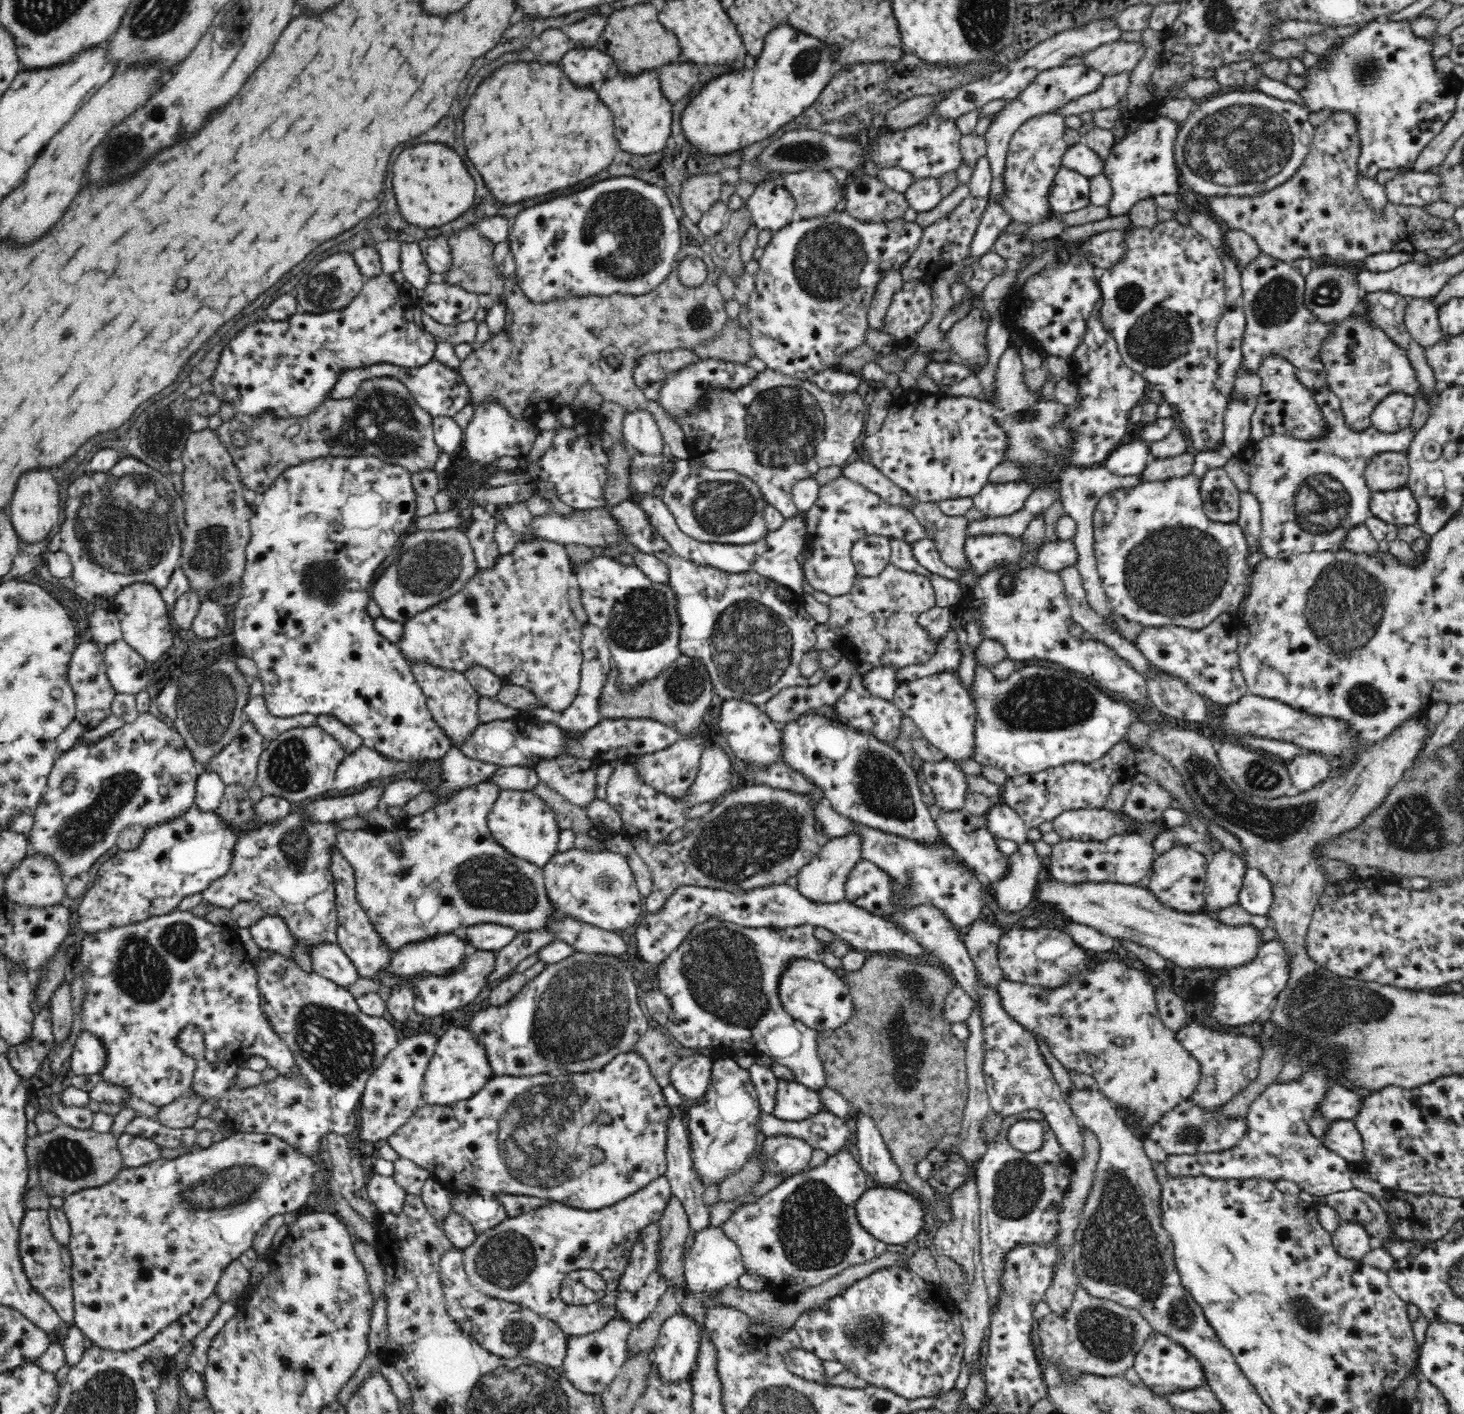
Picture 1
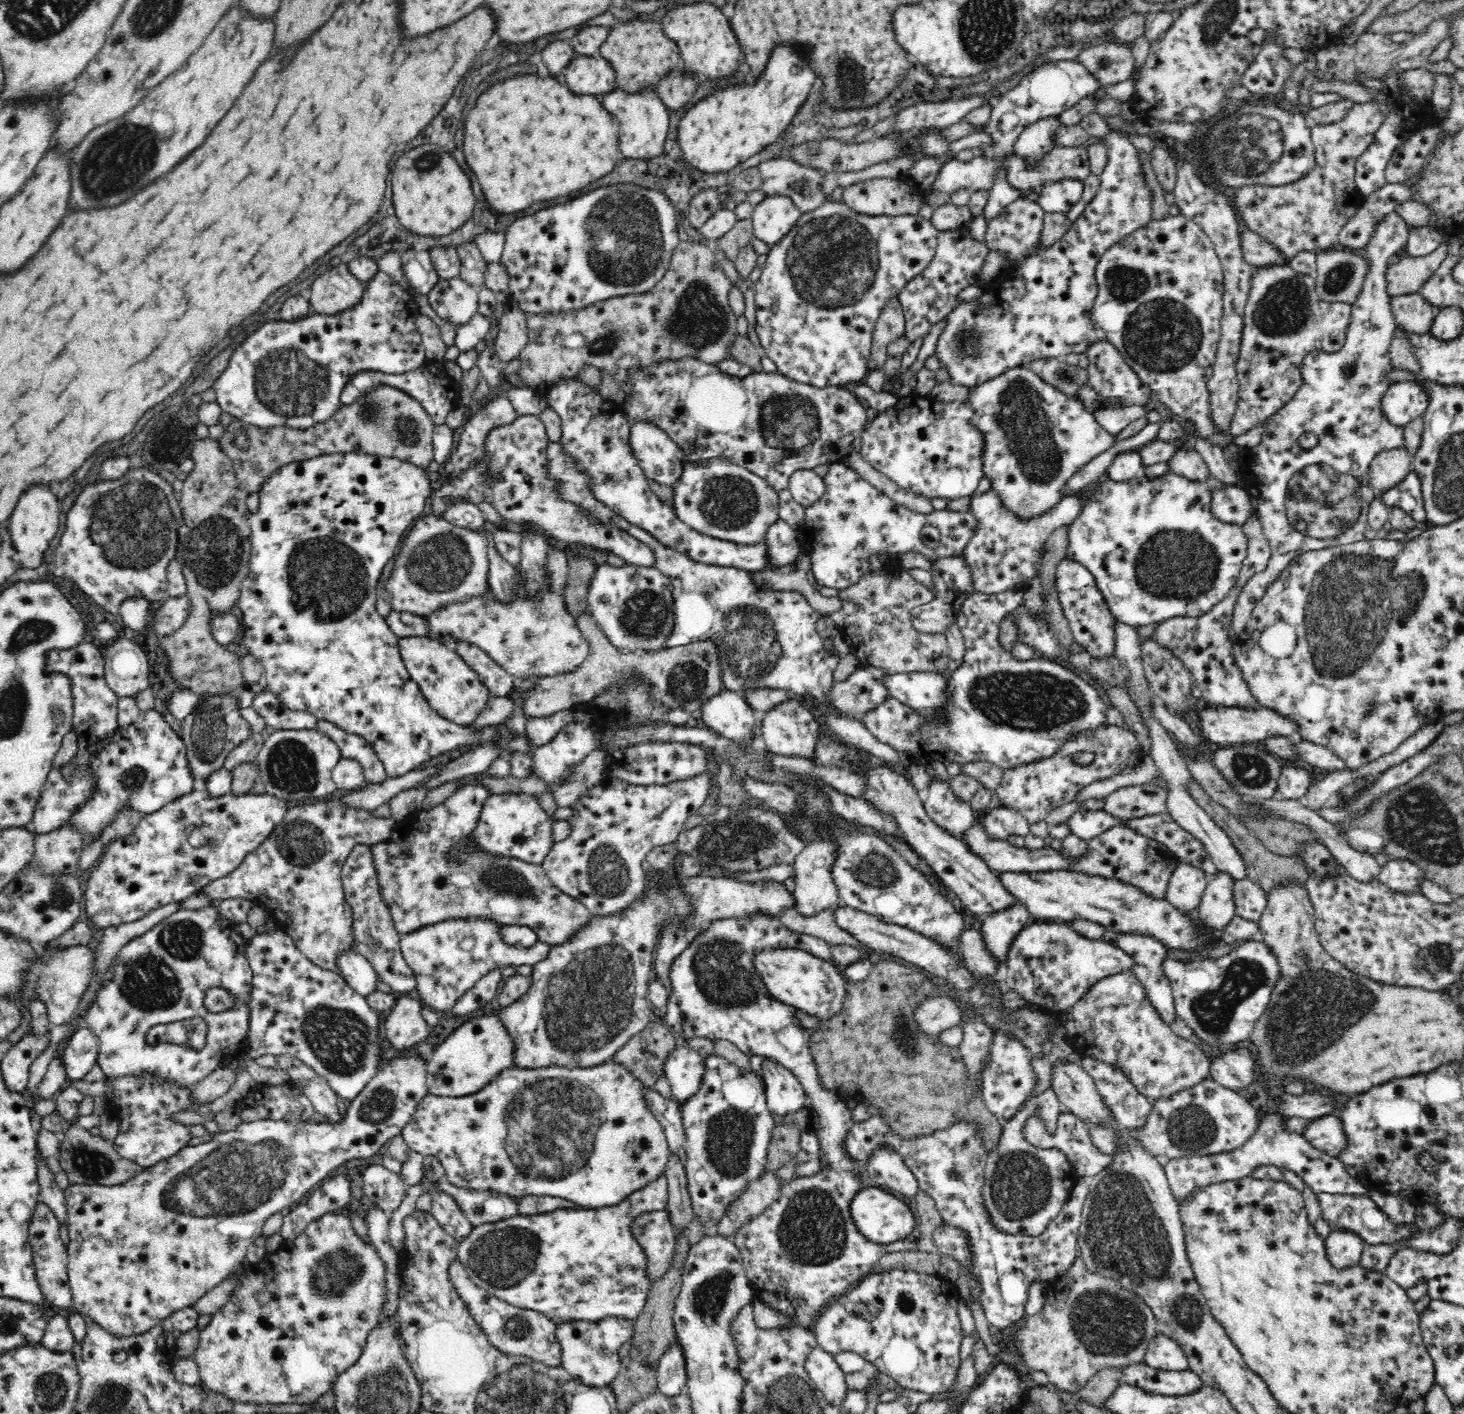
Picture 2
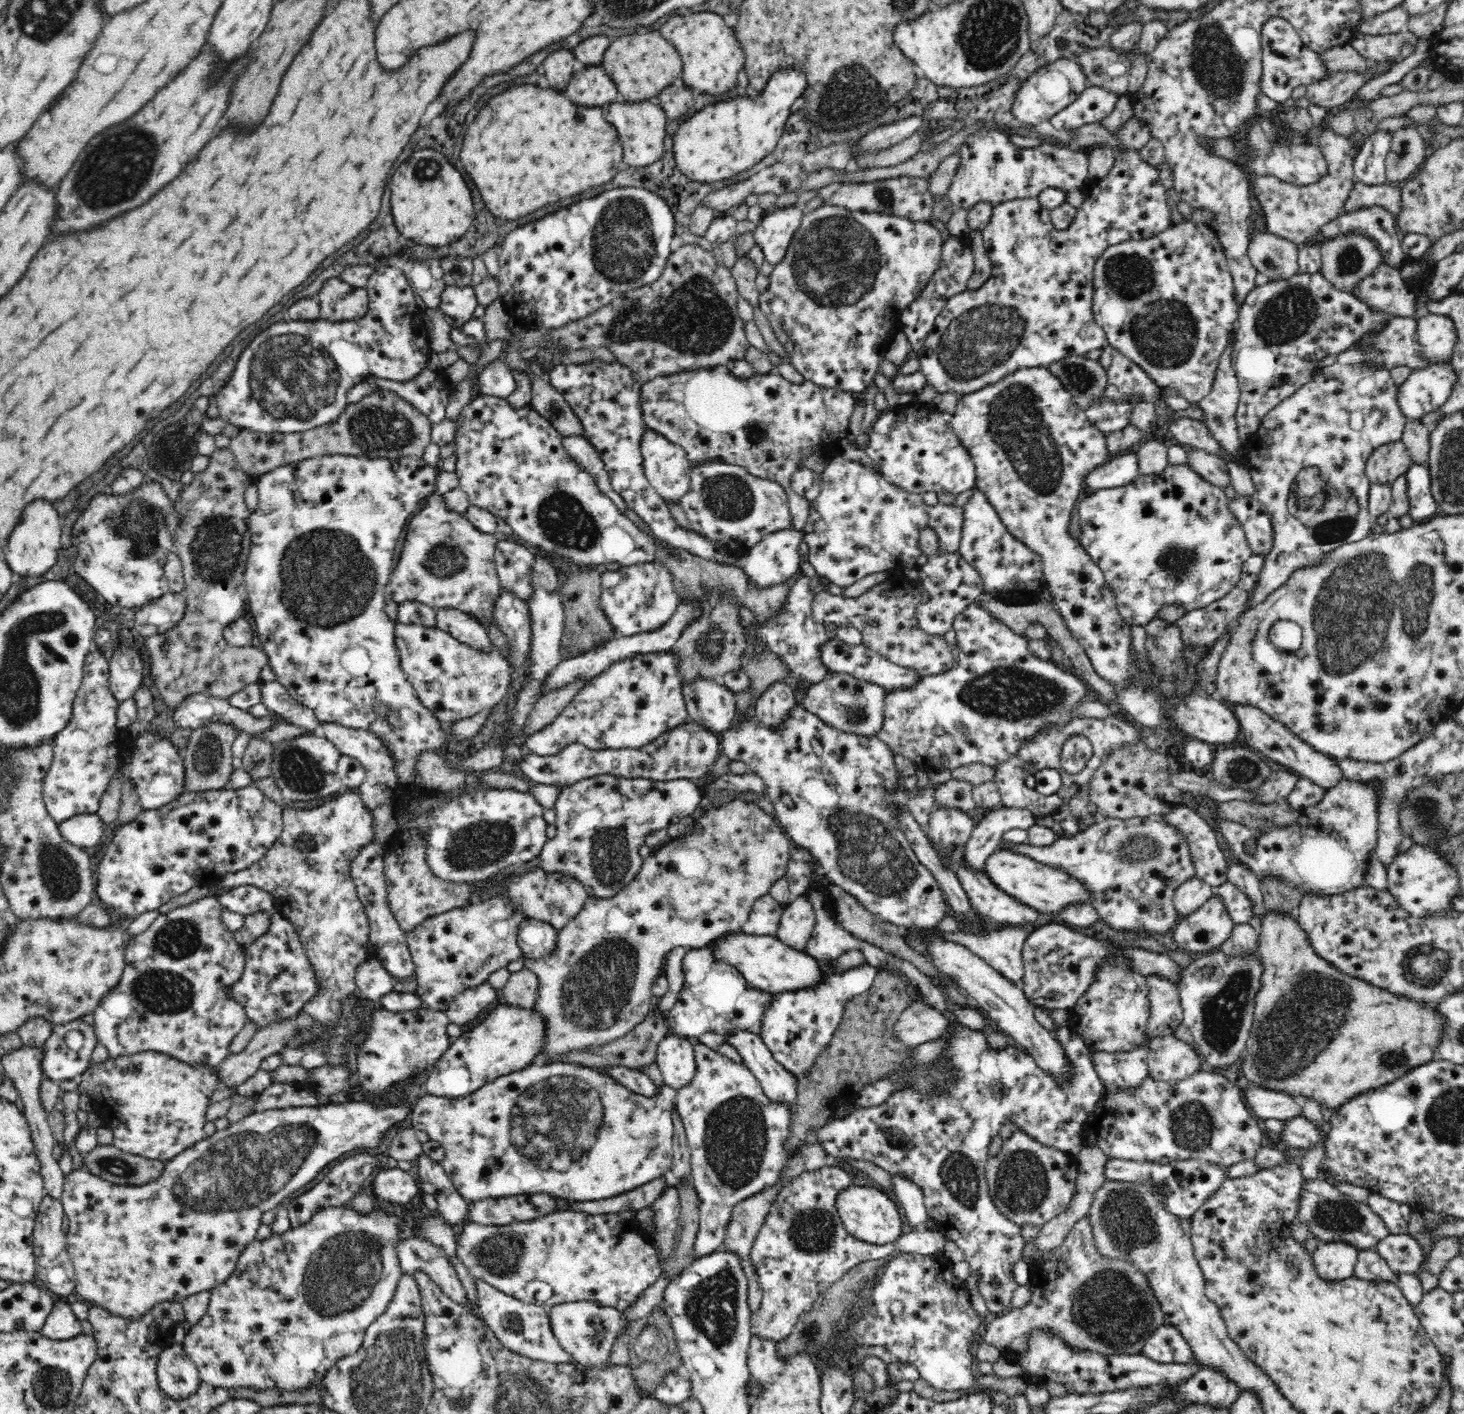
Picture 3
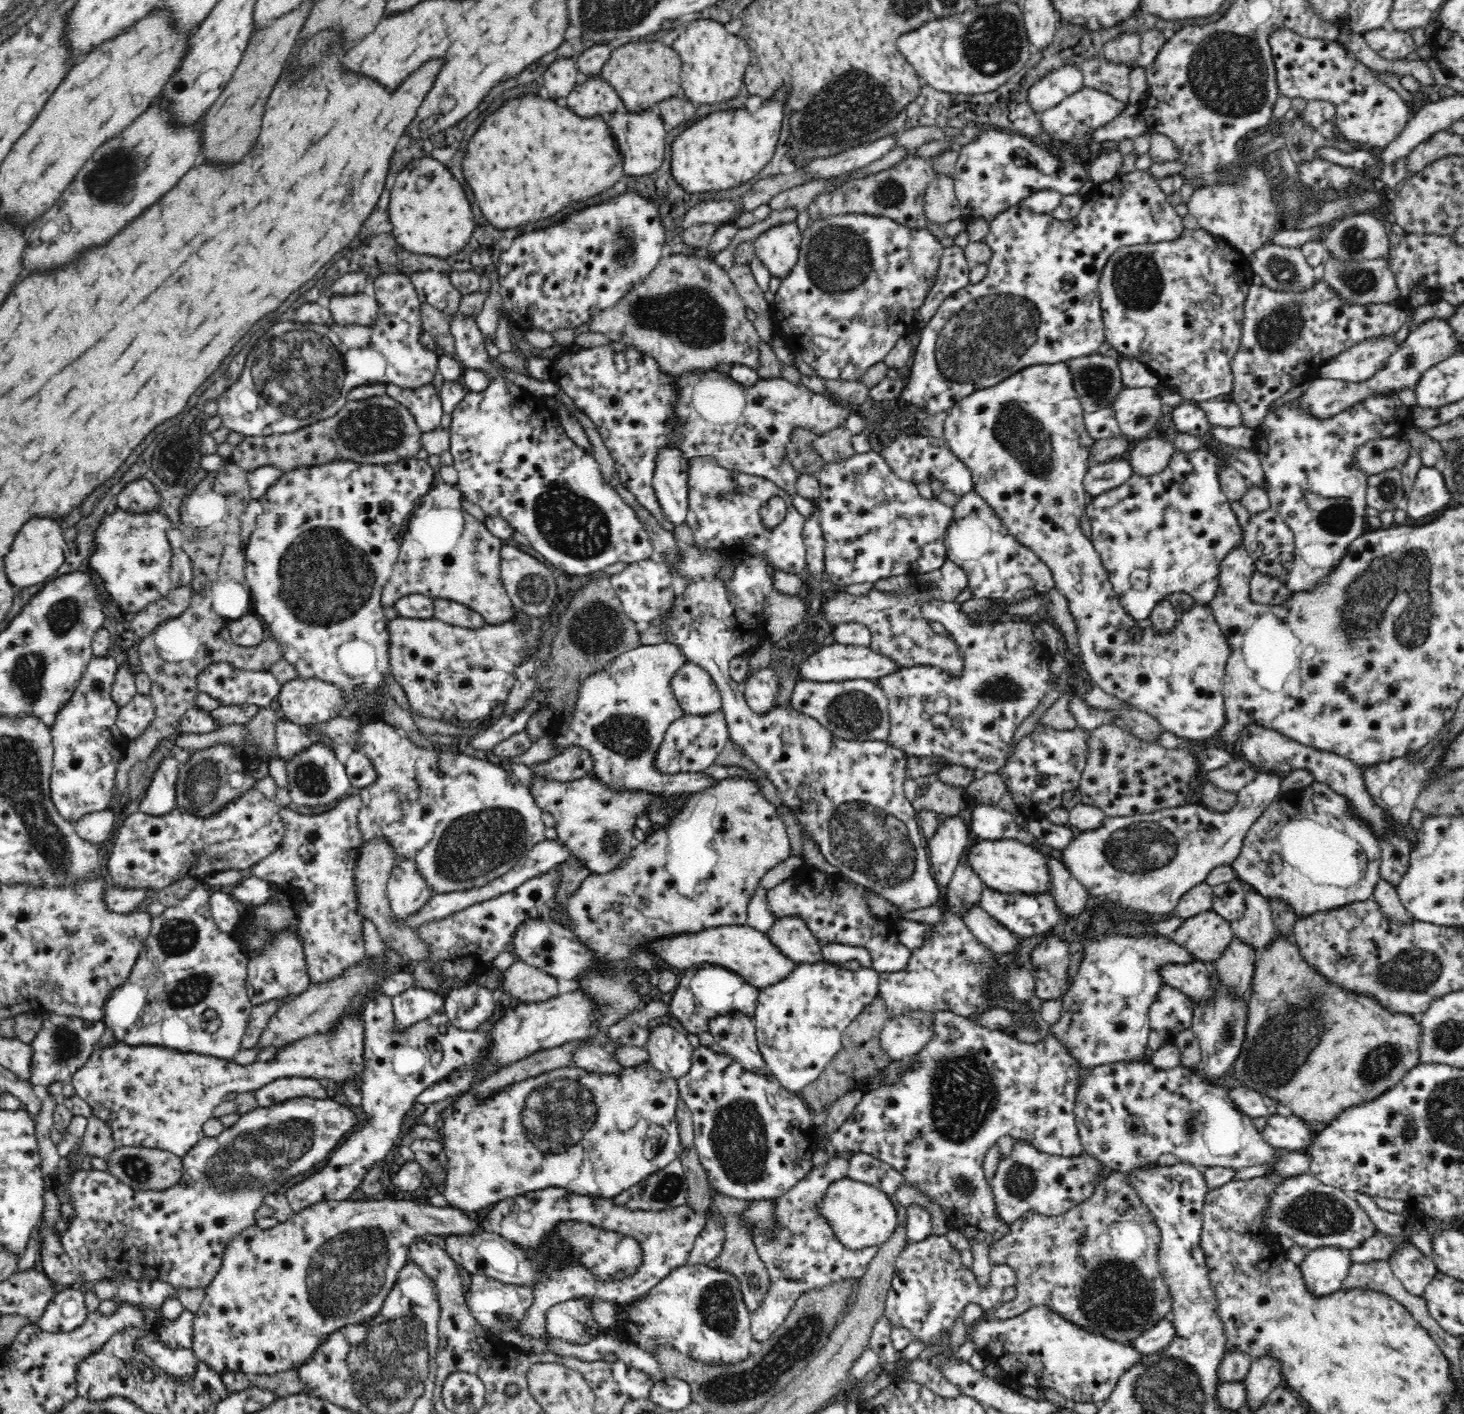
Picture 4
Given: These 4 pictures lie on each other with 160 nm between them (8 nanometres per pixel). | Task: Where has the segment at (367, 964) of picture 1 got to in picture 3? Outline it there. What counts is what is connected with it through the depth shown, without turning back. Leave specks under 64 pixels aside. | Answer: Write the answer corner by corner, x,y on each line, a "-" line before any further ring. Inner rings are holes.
368,843
360,848
360,852
350,863
350,879
354,881
356,895
364,906
368,917
368,942
370,953
376,957
382,967
396,980
406,980
415,974
415,966
407,945
406,932
401,929
391,911
387,897
387,880
384,874
384,847
378,843

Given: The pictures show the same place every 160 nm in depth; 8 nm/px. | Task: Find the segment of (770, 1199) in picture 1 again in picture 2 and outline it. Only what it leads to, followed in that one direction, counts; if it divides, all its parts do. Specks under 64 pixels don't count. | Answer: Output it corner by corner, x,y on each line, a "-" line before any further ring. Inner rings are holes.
762,915
711,922
704,931
690,936
684,952
680,952
680,956
672,960
668,972
669,999
662,1020
681,1042
685,1043
693,1038
728,1040
749,1057
760,1054
784,1066
802,1084
807,1094
808,1106
820,1116
821,1129
817,1135
820,1150
817,1157
820,1158
821,1170
812,1176
791,1178
789,1184
780,1188
778,1198
770,1206
766,1206
764,1212
738,1226
731,1237
741,1252
744,1272
753,1288
754,1297
786,1315
790,1319
790,1327
809,1328
827,1305
873,1272
884,1255
900,1250
917,1250
916,1243
904,1243
903,1240
892,1244
873,1243
854,1224
850,1212
851,1202
862,1189
863,1180
856,1161
847,1155
845,1149
846,1137
853,1125
849,1122
850,1114
845,1105
838,1101
837,1094
824,1089
820,1081
819,1070
810,1051
810,1032
803,1027
792,1007
773,998
753,963
753,958
760,951
787,948
805,950
822,960
832,961
831,947
820,938
786,928
780,919
774,917
770,919

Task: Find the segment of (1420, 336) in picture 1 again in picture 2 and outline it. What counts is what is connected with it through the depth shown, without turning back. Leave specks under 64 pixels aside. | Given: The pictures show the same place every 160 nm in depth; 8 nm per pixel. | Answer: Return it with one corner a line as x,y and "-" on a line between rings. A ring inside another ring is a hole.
1420,292
1394,297
1390,304
1395,322
1406,333
1425,335
1431,332
1438,308
1432,306

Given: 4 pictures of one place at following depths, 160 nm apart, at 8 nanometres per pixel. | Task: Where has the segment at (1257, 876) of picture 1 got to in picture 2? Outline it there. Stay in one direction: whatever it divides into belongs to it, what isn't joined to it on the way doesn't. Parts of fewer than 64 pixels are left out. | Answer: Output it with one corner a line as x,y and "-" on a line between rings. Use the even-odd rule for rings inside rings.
1248,877
1235,880
1234,890
1236,915
1258,921
1267,905
1267,892

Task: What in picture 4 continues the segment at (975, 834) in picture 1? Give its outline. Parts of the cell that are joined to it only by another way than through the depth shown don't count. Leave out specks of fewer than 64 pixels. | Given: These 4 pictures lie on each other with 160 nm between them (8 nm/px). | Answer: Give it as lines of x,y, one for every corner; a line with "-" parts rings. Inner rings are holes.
1258,773
1237,793
1237,801
1225,813
1214,812
1203,805
1183,804
1148,814
1107,817
1100,828
1076,832
1073,840
1060,849
1060,863
1074,879
1083,884
1089,896
1098,898
1106,911
1120,911
1122,916
1147,917
1150,922
1169,918
1184,892
1205,882
1216,865
1228,864
1240,854
1242,842
1256,819
1281,794
1282,778
1275,773
-
1164,984
1149,1010
1149,1036
1144,1057
1128,1063
1150,1063
1158,1048
1173,1042
1182,1030
1190,1029
1191,1020
1192,999
1181,990

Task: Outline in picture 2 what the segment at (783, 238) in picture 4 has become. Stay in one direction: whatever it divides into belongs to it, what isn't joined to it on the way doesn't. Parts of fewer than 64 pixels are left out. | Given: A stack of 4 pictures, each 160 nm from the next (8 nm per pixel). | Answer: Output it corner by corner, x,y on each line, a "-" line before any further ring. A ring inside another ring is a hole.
780,194
766,195
753,209
751,222
754,237
770,247
790,232
802,214
791,198

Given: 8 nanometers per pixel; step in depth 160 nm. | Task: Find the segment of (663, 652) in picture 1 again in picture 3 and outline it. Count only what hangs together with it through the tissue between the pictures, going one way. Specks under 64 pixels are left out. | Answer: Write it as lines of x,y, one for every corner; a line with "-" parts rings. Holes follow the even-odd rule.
659,562
621,567
616,572
601,574
600,609
617,636
628,638
656,632
671,620
679,600
672,574

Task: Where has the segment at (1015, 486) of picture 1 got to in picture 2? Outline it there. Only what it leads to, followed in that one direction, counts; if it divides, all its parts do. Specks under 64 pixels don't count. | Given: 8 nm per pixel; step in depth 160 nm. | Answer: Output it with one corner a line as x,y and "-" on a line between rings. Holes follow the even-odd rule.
994,489
974,494
971,497
971,511
978,519
976,534
963,550
967,566
971,569
973,584
977,593
997,594
1012,588
1027,590
1028,582
1037,574
1041,562
1040,548
1048,535
1056,529
1069,526
1077,519
1080,503
1075,496
1063,496
1050,510
1022,518
1011,508
1006,508
1000,495

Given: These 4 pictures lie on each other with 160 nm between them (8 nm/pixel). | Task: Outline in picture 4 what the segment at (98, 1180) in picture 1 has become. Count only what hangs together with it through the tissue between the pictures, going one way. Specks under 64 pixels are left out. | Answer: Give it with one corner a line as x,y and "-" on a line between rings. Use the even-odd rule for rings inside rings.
116,1147
104,1158
106,1172
130,1186
134,1191
165,1189
175,1186
182,1177
182,1157
173,1155
168,1151
144,1147

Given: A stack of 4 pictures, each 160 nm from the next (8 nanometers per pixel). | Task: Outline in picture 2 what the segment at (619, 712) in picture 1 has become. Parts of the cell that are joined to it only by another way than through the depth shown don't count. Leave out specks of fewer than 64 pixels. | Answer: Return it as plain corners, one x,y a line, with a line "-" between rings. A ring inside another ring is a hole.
588,611
578,612
576,620
578,629
589,644
587,659
574,672
541,678
528,691
517,690
515,686
507,697
527,716
550,716
558,710
575,711
579,704
594,701
600,694
620,692
624,685
636,688
636,685
646,683
647,688
651,690
649,698
653,706
662,707
666,711
680,709
696,718
704,702
722,692
719,652
712,641
704,640
686,646
666,647
664,651
655,653
628,653
612,646

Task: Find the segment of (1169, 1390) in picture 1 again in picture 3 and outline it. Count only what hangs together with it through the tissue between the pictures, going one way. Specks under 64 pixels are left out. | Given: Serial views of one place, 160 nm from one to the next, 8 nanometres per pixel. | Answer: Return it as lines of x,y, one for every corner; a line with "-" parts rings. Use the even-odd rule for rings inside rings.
1164,1324
1148,1337
1142,1353
1149,1359
1162,1364
1192,1362
1192,1351
1187,1340
1184,1340
1176,1328

